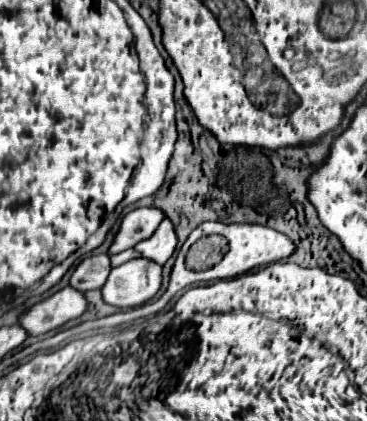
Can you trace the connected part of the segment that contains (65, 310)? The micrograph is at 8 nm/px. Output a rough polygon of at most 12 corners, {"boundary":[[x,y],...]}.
{"boundary":[[68,285],[20,317],[44,335],[80,317],[88,301]]}

